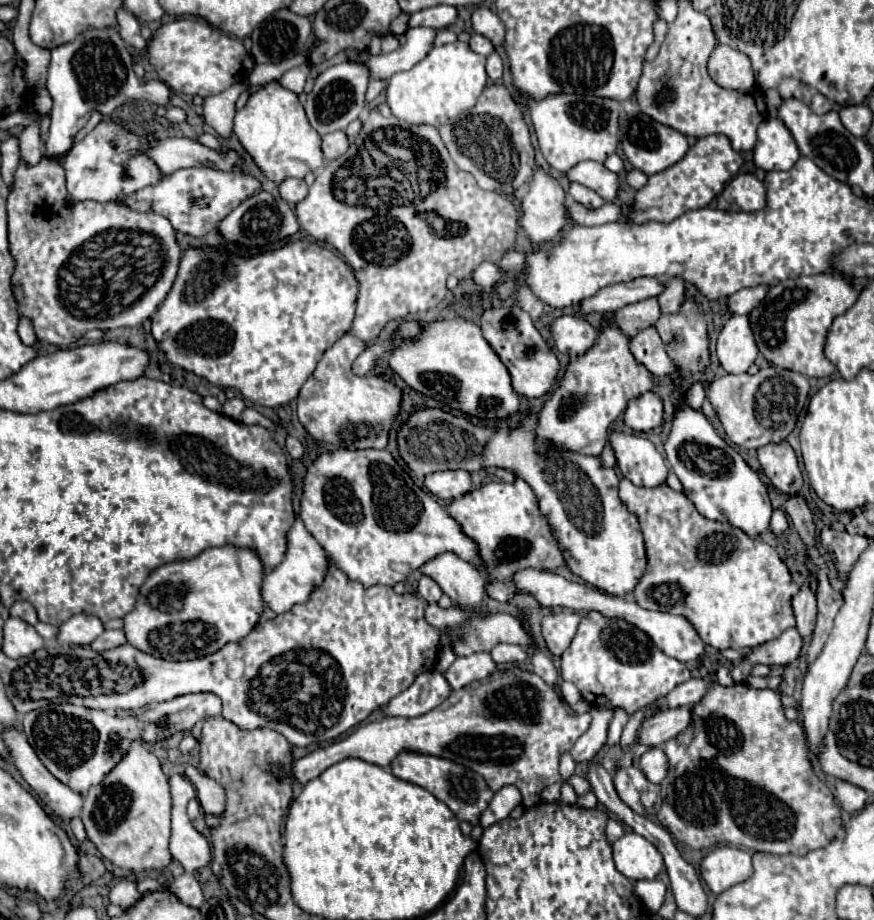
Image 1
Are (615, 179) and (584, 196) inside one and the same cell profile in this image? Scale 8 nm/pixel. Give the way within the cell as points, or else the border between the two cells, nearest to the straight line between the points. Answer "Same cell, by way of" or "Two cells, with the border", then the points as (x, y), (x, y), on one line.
Two cells, with the border (567, 183), (576, 182), (577, 184), (582, 184), (597, 192), (605, 202)

